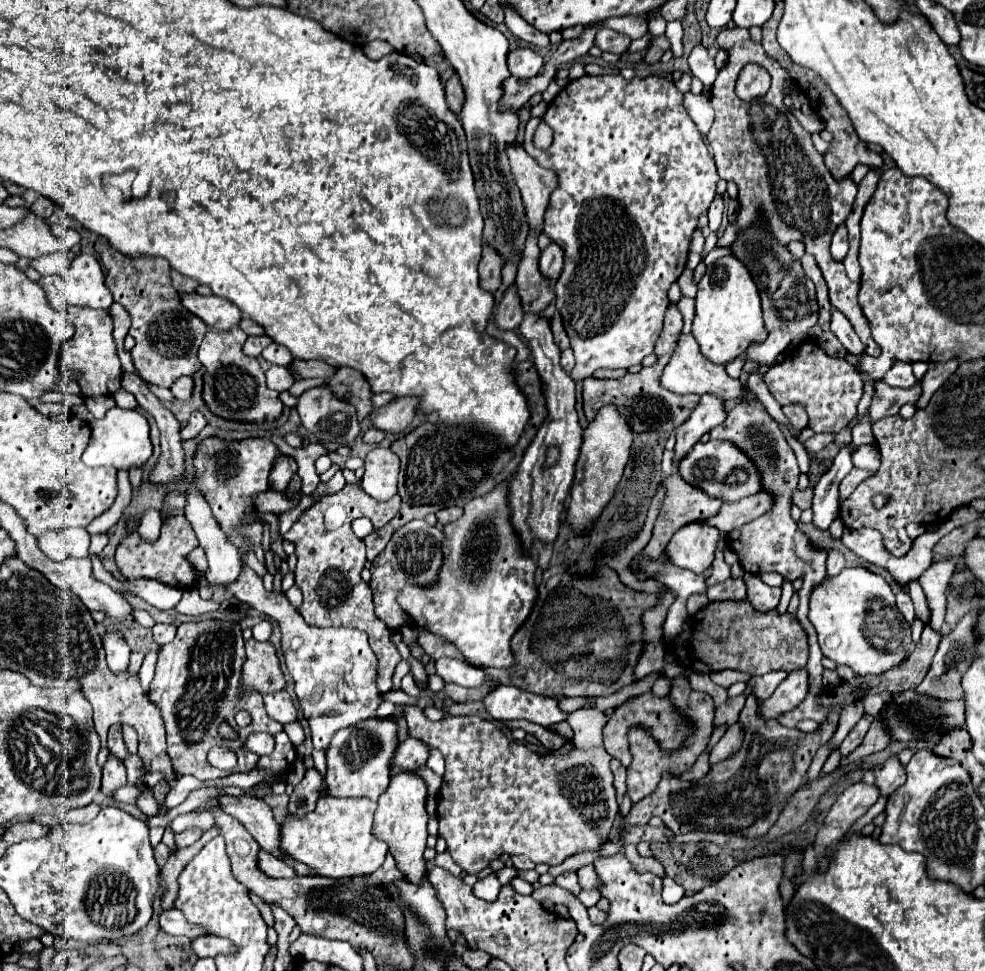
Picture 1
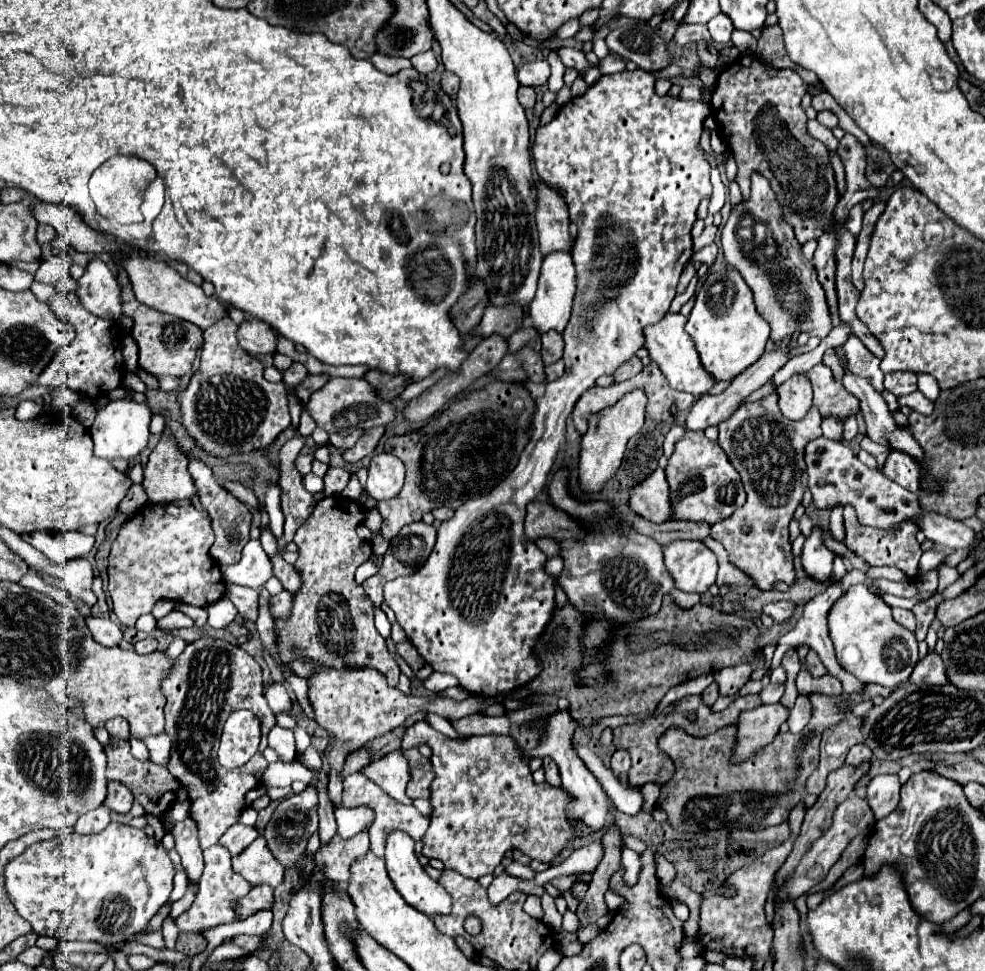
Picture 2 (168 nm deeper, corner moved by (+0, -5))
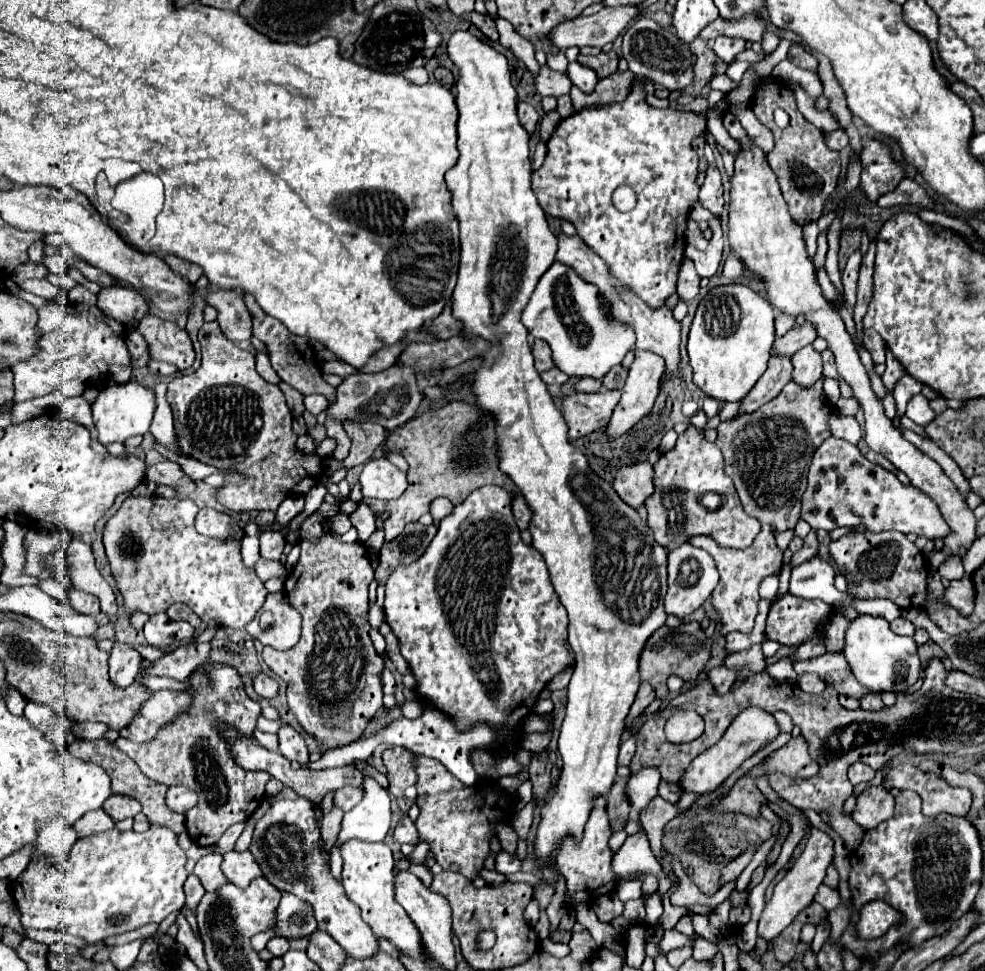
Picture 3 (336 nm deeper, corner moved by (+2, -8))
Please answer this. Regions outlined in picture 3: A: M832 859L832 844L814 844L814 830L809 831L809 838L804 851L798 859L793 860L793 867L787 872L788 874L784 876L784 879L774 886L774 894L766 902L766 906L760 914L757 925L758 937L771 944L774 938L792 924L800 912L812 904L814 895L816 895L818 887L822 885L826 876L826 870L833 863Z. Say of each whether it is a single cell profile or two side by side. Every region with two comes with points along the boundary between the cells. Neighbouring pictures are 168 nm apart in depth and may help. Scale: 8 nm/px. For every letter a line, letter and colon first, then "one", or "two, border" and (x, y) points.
A: one

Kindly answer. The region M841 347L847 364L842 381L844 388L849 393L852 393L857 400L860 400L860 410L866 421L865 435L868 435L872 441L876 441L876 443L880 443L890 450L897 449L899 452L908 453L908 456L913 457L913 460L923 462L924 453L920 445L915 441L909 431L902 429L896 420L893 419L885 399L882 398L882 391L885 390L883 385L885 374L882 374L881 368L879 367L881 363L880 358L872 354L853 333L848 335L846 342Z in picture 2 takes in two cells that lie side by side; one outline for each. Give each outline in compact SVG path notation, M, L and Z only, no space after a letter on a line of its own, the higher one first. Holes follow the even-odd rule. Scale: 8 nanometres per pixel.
M851 333L846 342L841 346L845 355L846 368L850 374L861 379L866 379L872 385L872 388L881 393L885 390L883 382L885 374L882 374L880 358L872 354L858 337Z
M847 368L842 381L844 388L860 400L860 410L866 421L865 435L890 450L897 449L908 453L913 460L923 462L924 453L920 445L909 431L902 429L893 419L881 393L877 393L866 379L850 374Z

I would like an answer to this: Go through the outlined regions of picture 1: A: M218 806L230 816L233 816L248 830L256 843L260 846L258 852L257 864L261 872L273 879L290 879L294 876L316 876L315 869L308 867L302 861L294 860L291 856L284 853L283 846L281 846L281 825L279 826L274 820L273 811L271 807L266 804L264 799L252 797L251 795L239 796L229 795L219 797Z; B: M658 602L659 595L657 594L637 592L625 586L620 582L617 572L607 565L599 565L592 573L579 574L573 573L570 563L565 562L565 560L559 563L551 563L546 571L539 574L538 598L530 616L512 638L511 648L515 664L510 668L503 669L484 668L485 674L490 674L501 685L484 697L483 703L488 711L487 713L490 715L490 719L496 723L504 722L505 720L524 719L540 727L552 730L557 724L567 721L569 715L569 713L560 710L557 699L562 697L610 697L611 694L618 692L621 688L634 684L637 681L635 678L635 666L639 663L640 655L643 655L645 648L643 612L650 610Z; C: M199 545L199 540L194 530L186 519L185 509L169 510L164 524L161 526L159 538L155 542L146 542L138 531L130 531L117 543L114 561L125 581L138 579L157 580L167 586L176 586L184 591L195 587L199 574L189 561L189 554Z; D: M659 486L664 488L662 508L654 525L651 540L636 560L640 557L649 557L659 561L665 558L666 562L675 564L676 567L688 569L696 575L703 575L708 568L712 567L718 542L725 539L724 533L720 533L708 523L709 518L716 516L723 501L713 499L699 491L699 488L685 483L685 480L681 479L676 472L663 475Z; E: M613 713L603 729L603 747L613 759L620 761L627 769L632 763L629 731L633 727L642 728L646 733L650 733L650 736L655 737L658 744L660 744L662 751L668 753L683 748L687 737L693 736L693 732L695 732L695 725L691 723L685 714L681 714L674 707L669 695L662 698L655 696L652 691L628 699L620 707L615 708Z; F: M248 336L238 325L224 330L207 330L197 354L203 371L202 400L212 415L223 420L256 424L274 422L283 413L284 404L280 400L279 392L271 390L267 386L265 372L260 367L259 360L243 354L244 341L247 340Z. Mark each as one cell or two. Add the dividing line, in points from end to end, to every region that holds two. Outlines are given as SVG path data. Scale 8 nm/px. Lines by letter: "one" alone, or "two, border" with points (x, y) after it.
A: two, border (260, 849), (281, 858), (296, 874)
B: two, border (501, 685), (512, 685), (556, 699)
C: one
D: two, border (707, 521), (701, 519), (685, 523), (669, 539), (664, 548), (665, 557)
E: one
F: one

